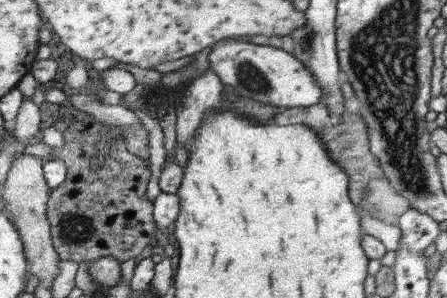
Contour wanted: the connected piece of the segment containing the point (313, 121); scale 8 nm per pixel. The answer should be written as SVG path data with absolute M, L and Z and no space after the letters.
M318 103L311 107L286 108L274 117L277 125L303 124L312 128L320 140L327 146L331 157L345 170L349 178L349 196L353 203L360 203L364 198L364 190L371 178L383 176L379 160L371 152L368 144L365 120L356 113L343 112L343 115L333 115L326 103Z

